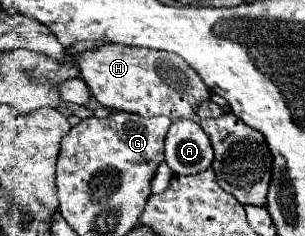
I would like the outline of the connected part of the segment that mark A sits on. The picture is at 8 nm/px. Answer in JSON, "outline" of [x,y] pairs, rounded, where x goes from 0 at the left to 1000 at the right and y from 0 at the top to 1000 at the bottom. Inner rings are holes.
{"outline":[[[577,513],[544,572],[544,699],[577,742],[643,742],[675,725],[702,682],[689,589],[662,538],[630,513]]]}

